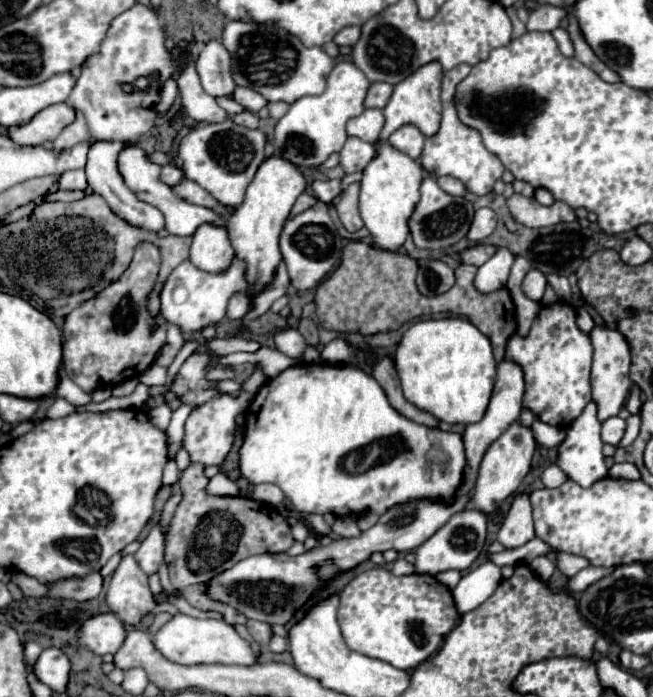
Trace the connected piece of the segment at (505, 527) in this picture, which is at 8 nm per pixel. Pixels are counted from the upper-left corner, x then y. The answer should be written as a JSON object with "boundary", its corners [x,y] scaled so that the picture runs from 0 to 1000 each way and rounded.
{"boundary":[[[793,710],[766,753],[763,776],[772,782],[772,788],[790,788],[806,782],[812,773],[818,773],[815,725],[809,710]]]}

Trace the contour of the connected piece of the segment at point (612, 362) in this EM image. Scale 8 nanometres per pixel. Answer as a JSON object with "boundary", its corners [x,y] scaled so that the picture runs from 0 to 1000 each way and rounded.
{"boundary":[[[913,469],[904,478],[907,495],[910,495],[910,521],[907,521],[907,572],[919,581],[916,587],[916,598],[919,604],[946,595],[946,590],[956,584],[962,561],[965,561],[965,541],[962,541],[962,529],[965,529],[965,501],[962,492],[956,489],[956,484],[934,469]]]}

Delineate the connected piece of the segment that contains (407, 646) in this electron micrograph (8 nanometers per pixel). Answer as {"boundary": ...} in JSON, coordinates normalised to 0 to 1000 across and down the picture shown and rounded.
{"boundary":[[[588,813],[542,828],[521,851],[518,894],[533,931],[591,948],[616,963],[637,960],[671,934],[680,914],[698,900],[701,877],[692,851],[665,825],[606,828]]]}

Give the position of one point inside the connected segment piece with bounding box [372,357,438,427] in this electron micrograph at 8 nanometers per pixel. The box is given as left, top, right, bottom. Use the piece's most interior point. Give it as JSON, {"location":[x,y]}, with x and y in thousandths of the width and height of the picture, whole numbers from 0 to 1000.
{"location":[587,532]}

